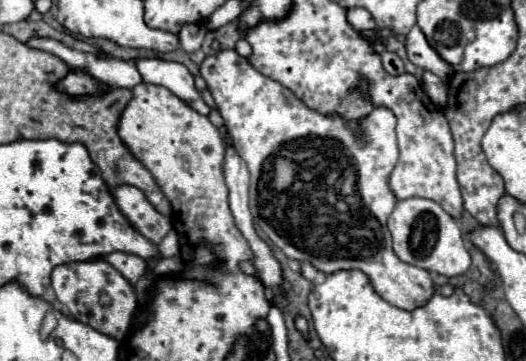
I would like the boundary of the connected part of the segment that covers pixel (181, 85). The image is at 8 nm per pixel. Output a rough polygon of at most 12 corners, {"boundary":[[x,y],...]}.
{"boundary":[[139,59],[145,83],[169,89],[201,115],[211,113],[185,65]]}

